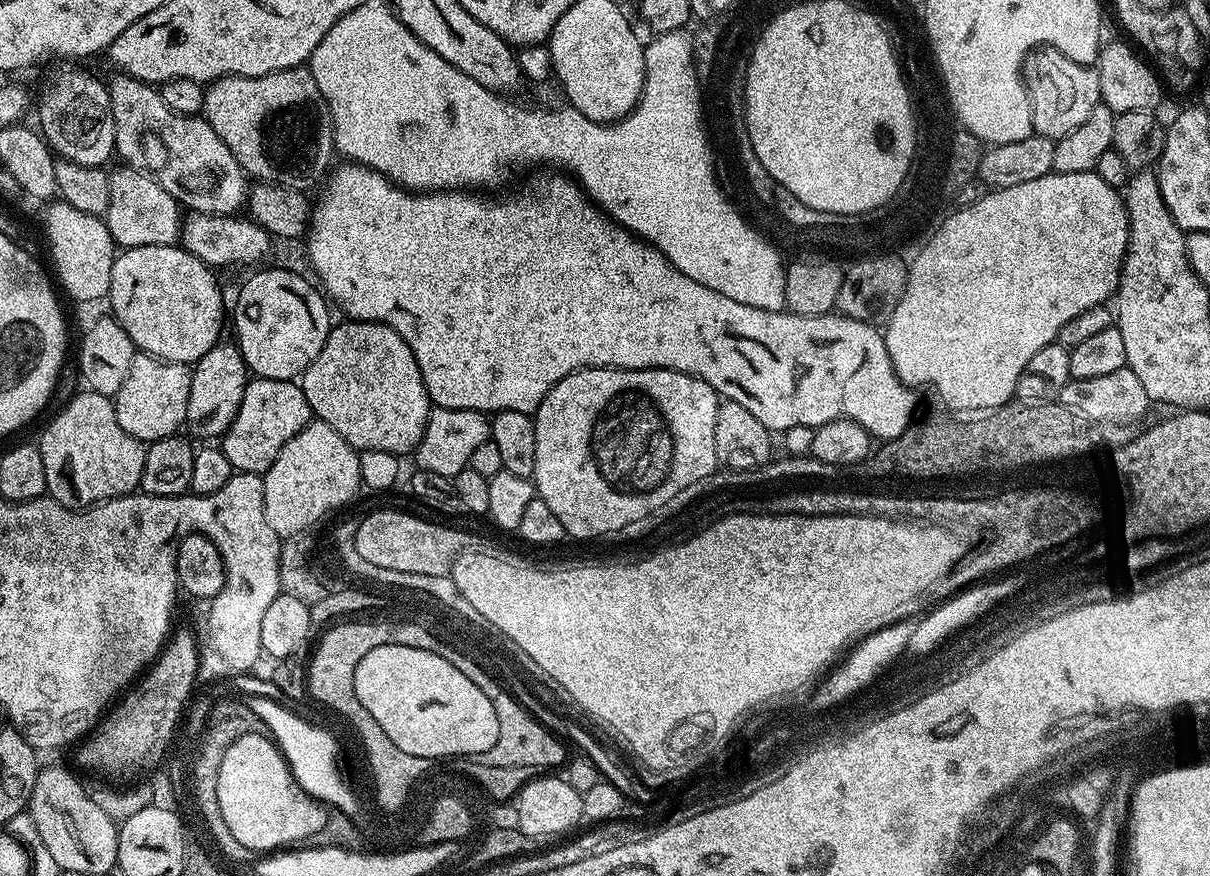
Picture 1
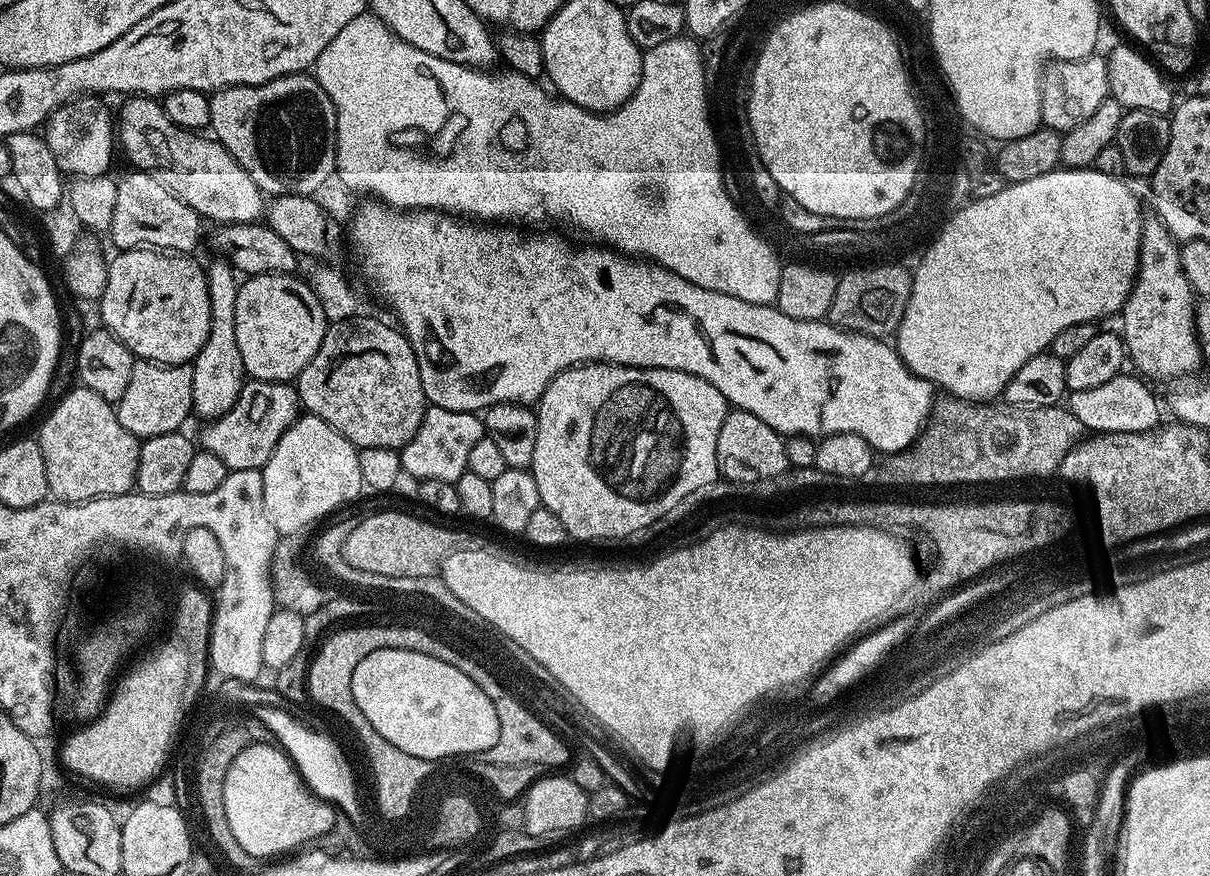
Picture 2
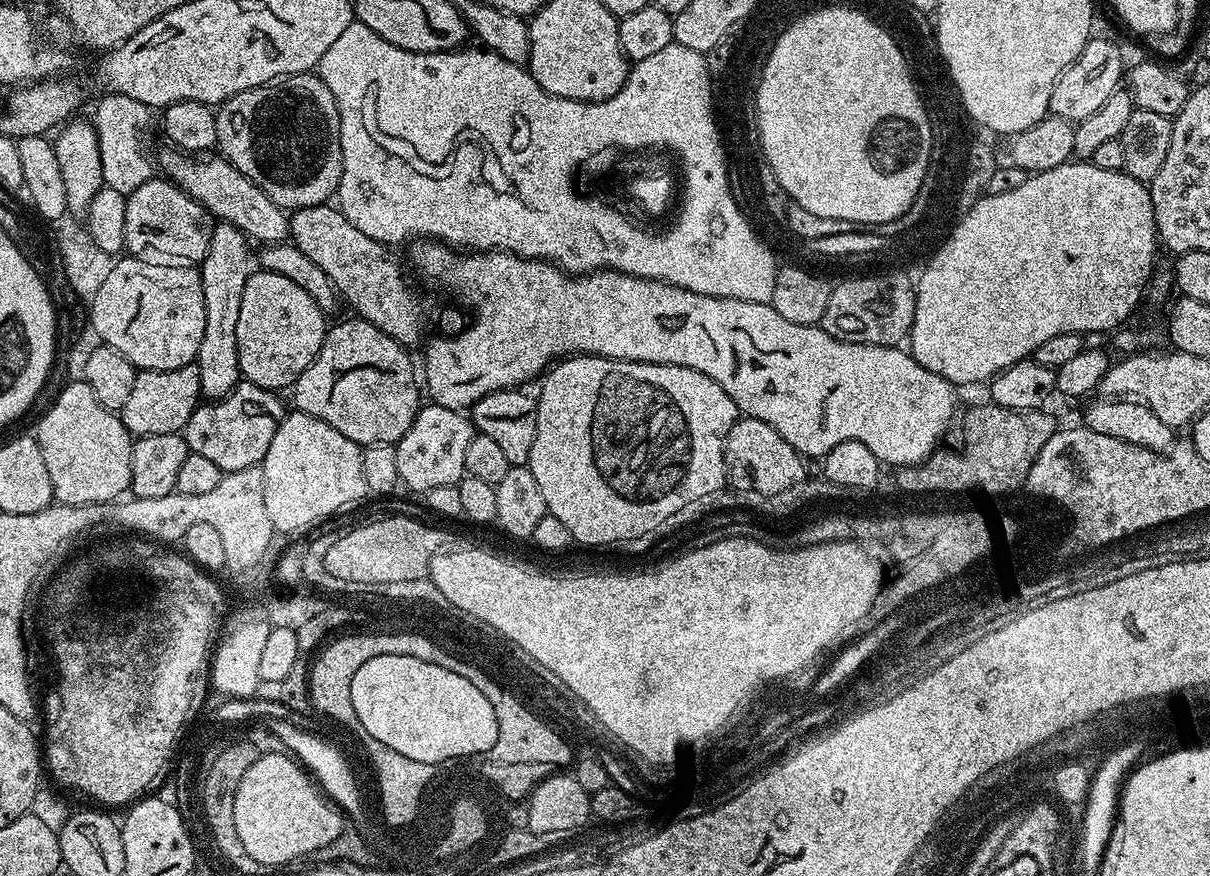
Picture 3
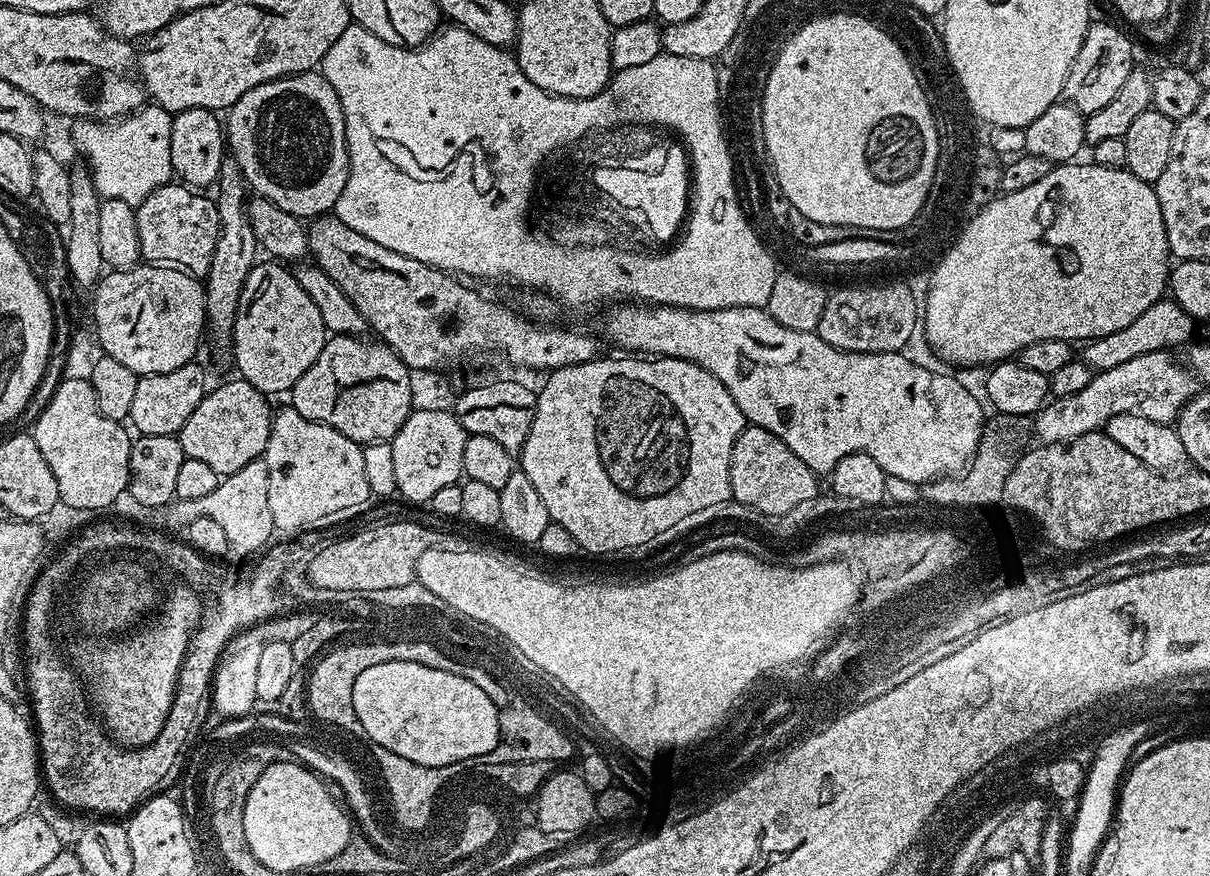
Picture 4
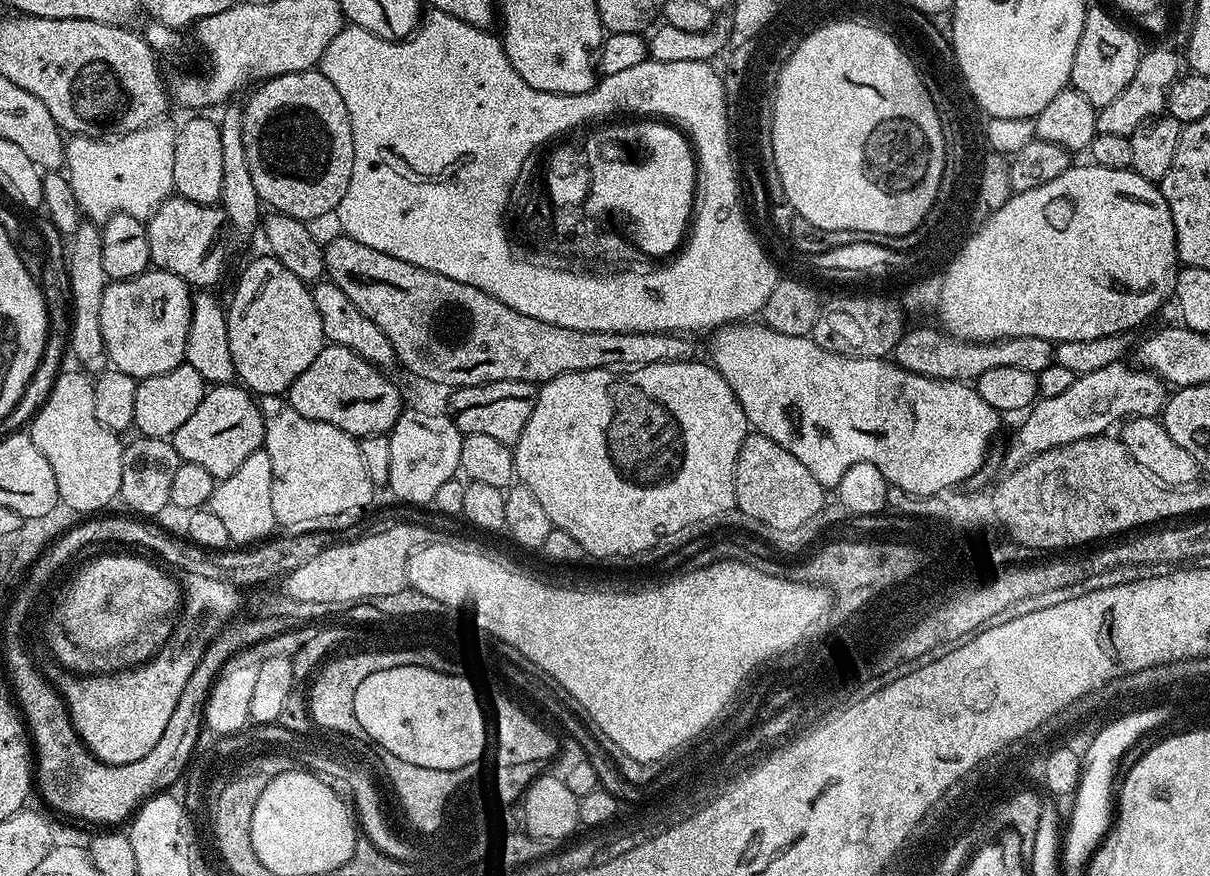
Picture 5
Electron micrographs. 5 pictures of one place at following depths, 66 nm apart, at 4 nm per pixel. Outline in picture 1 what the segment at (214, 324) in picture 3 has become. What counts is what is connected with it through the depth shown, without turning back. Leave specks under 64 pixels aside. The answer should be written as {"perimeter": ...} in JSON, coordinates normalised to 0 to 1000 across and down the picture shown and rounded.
{"perimeter":[[[192,390],[178,393],[167,409],[158,417],[157,459],[154,459],[154,477],[152,483],[160,499],[166,498],[166,503],[175,505],[184,499],[188,487],[197,473],[197,463],[200,459],[200,450],[203,445],[207,426],[200,409],[198,398]]]}

